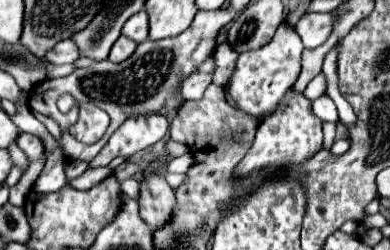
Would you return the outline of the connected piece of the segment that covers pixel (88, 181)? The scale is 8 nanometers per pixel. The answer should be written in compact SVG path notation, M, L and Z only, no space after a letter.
M103 166L103 168L89 168L89 170L83 172L81 178L69 180L69 184L71 184L73 188L77 188L77 190L89 190L89 188L93 188L99 180L105 180L105 176L109 178L111 174L115 174L115 170L109 168L109 166Z

